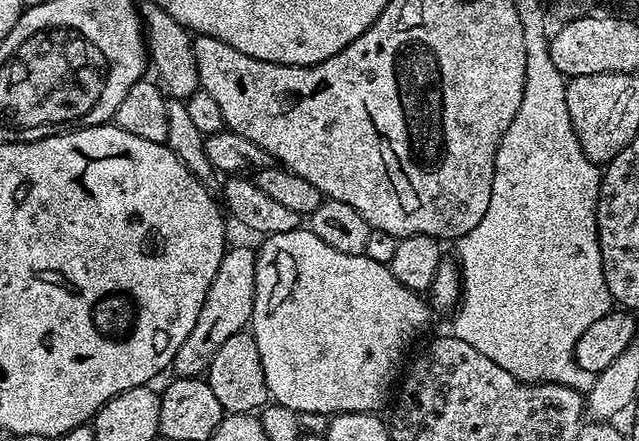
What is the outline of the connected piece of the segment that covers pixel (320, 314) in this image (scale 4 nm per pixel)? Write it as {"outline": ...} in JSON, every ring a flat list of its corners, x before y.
{"outline":[[297,227,292,232,286,232,285,234,273,234,266,237,262,241,263,245,258,245,255,254,255,297,253,298,253,314,251,315,251,322,249,325,249,331,251,337,257,342,257,350,261,353,261,370,265,370,265,382,267,383,268,397,274,403,285,406,289,410,300,414,306,414,306,412,316,412,317,415,323,416,322,418,330,418,335,415,336,412,375,412,378,409,378,404,382,402,383,395,391,388,391,379,395,376,395,367,399,364,399,359,403,356,403,351,411,344,411,339,419,332,419,327,427,320,427,312,429,313,429,304,426,299,420,293,409,290,405,286,401,286,401,282,397,282,397,278,393,278,390,267,381,262,373,262,373,258,368,256,354,256,353,254,341,254,341,250,333,250,333,246,325,246,325,242,321,242,321,238,317,238,317,234,313,234,309,230,304,230,302,227]]}

